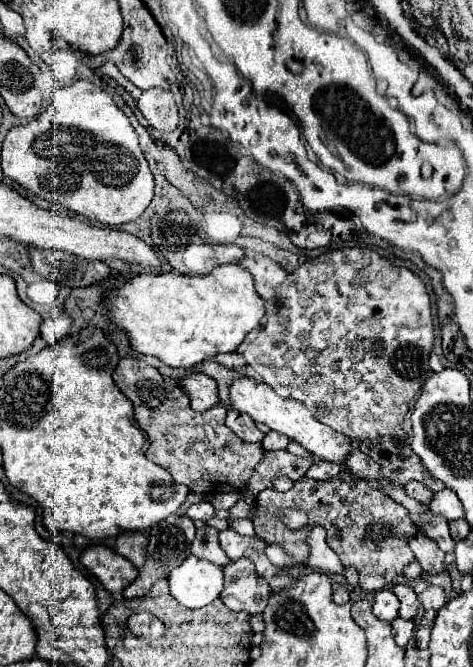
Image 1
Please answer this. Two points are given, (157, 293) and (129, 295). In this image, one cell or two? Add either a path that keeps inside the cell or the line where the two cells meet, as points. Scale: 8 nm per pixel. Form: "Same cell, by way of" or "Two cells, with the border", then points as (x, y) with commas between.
Same cell, by way of (143, 295)

